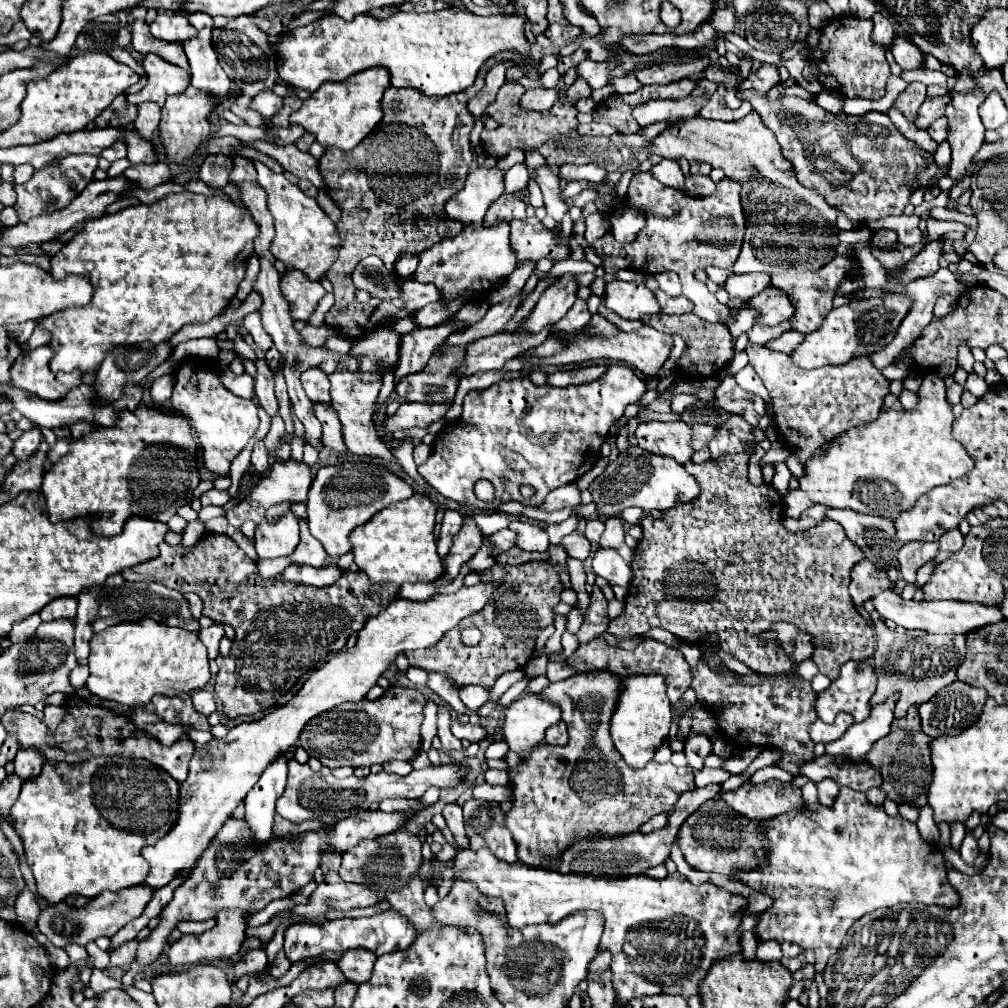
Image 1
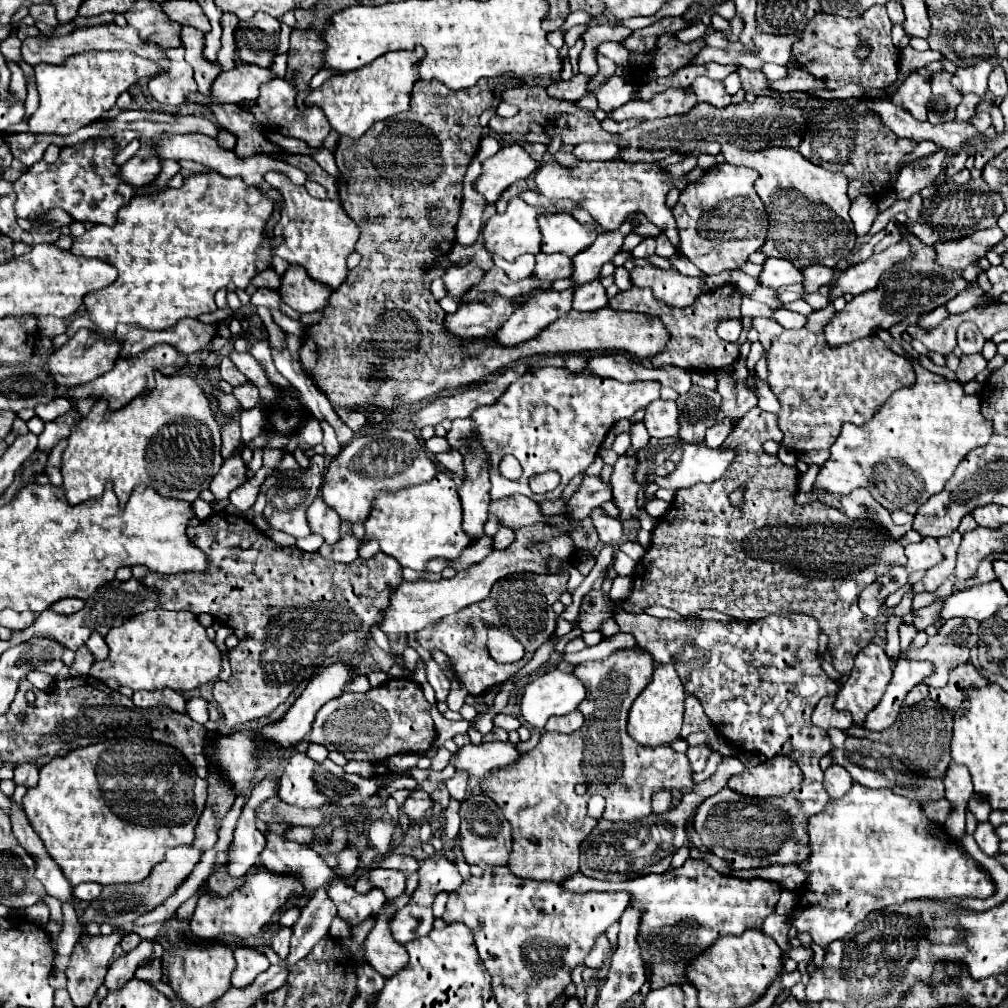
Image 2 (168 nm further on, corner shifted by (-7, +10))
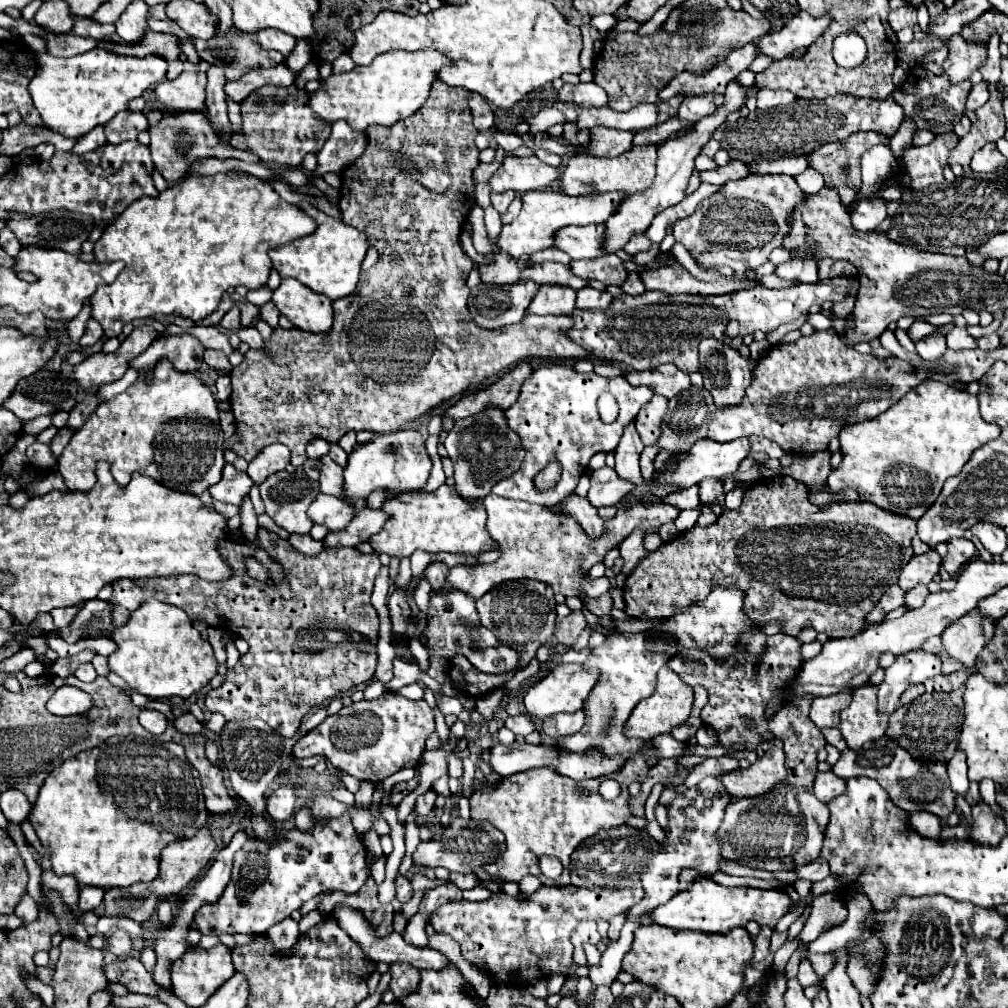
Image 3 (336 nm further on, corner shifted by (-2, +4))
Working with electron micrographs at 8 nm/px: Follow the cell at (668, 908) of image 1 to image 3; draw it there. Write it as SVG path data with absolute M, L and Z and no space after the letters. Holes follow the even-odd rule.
M698 878L686 892L678 892L676 896L672 896L666 906L652 910L652 922L674 930L698 930L712 934L724 934L736 926L744 926L748 920L756 920L760 926L774 928L776 922L790 912L792 904L794 902L784 890L760 890L748 886L728 888L716 884L710 878Z

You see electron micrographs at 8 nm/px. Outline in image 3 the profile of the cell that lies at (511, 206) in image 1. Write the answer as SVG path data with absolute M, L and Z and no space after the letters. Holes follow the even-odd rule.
M500 192L500 194L492 194L492 206L502 214L504 210L508 210L510 202L514 200L514 192Z

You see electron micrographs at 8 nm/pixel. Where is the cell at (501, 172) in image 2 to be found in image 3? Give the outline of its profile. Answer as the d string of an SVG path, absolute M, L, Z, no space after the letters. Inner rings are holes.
M538 156L506 158L504 164L490 178L492 192L528 192L550 188L560 178L560 170L544 164Z

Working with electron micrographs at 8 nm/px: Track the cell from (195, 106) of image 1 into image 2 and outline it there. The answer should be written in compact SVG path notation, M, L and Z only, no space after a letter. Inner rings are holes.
M239 66L227 72L221 72L213 82L213 98L201 98L201 94L191 94L187 102L209 106L209 102L241 102L257 98L259 86L273 78L271 70L259 66Z

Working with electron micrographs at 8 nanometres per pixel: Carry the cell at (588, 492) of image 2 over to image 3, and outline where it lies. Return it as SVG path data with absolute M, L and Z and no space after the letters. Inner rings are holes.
M600 468L600 470L594 470L594 474L590 474L590 490L588 490L588 500L590 504L594 504L596 508L600 506L614 506L618 504L624 496L632 494L636 484L620 478L616 474L614 468Z

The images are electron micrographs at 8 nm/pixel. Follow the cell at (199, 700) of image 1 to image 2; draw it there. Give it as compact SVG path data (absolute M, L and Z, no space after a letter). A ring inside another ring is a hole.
M193 696L189 702L187 702L187 714L197 720L199 724L205 724L209 720L209 712L207 712L207 706L209 702L203 698L203 696Z

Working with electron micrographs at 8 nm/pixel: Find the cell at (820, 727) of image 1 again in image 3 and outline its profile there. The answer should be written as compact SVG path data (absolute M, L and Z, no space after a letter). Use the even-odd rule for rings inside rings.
M852 688L848 692L838 692L824 698L814 698L810 706L810 720L818 728L832 728L840 724L840 710L844 710L852 700Z

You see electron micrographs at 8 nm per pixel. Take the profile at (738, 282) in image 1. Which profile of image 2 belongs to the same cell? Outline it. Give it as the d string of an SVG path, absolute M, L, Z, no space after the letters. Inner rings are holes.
M767 258L763 262L763 270L757 276L757 280L759 280L761 286L779 290L783 286L801 282L803 276L801 276L801 272L789 260L783 260L783 258Z

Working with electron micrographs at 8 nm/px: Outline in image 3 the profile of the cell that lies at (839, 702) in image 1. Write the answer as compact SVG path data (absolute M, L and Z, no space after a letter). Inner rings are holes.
M876 686L856 688L852 704L840 714L842 722L838 730L852 750L860 748L864 742L882 738L888 728L888 716L876 712L876 692Z

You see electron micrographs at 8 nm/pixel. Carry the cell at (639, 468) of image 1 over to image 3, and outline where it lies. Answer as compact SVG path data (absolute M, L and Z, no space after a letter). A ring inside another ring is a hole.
M740 438L740 440L732 440L728 444L716 444L714 440L698 440L692 448L690 454L680 454L678 456L668 456L666 450L662 450L656 456L656 470L662 472L658 476L658 484L668 484L674 488L690 488L698 482L702 482L704 478L722 478L722 476L730 476L738 470L740 462L744 458L748 458L750 452L750 440L748 438Z

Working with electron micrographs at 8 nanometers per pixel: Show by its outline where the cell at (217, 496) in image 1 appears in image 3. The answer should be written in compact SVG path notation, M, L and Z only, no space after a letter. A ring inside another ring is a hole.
M226 464L222 470L222 480L218 484L210 486L210 494L216 500L240 506L252 486L254 486L254 482L246 472L238 472L232 464Z

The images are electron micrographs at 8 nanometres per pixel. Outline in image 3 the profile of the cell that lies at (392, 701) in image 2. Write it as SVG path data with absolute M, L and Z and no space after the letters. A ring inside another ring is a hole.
M388 694L388 698L372 702L362 700L350 708L342 708L336 716L328 716L320 726L296 742L292 754L296 758L322 754L332 766L356 776L358 780L380 782L402 768L416 768L424 752L424 742L432 732L434 714L424 700L408 700Z

